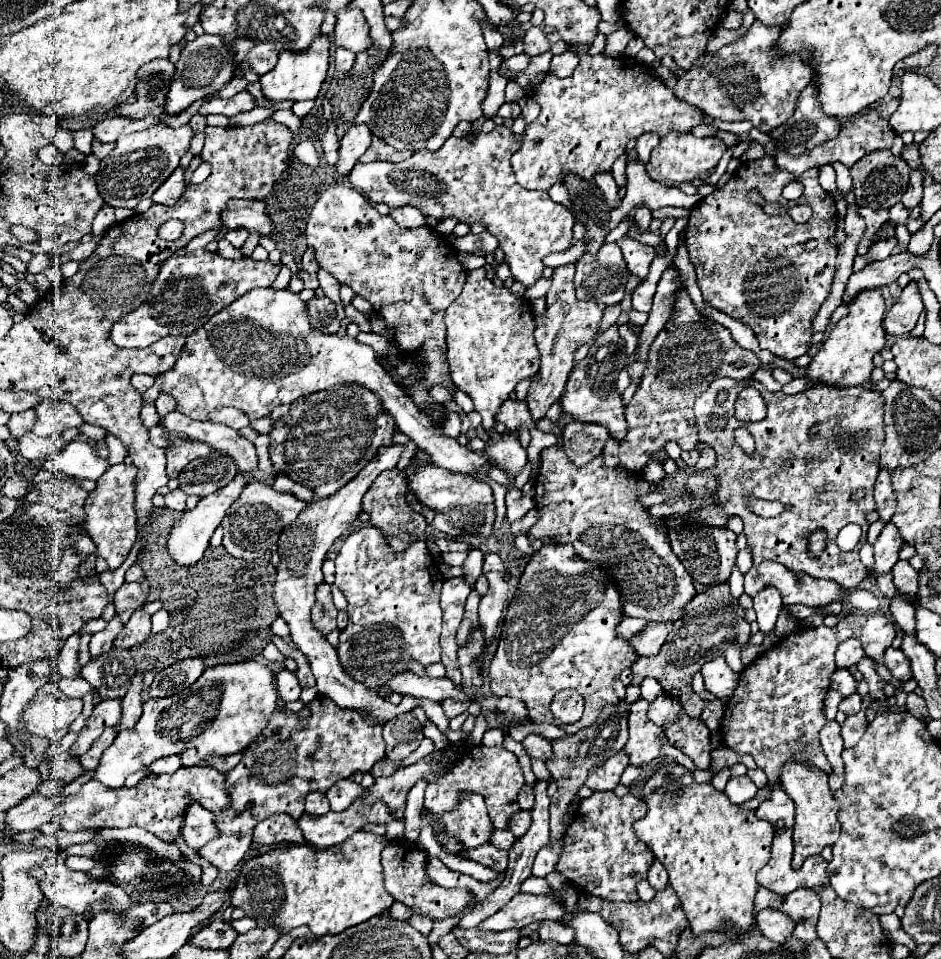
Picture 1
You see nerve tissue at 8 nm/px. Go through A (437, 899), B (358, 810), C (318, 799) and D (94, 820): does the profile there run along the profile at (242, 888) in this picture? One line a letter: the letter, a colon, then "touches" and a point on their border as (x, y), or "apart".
A: touches (383, 873)
B: touches (332, 846)
C: apart
D: apart

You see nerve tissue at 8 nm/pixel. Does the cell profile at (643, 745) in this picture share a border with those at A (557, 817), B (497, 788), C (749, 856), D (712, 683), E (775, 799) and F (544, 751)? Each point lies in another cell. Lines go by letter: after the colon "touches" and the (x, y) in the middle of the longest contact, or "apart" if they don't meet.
A: touches (628, 727)
B: apart
C: touches (682, 765)
D: apart
E: apart
F: apart

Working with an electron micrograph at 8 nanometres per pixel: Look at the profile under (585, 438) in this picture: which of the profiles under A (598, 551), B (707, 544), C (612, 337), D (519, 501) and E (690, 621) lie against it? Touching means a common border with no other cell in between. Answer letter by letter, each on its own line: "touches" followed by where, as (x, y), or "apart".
A: touches (576, 464)
B: apart
C: touches (594, 423)
D: apart
E: apart

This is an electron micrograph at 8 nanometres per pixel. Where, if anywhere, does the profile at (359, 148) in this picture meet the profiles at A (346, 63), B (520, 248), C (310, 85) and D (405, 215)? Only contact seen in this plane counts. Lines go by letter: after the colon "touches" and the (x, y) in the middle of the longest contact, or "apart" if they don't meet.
A: apart
B: touches (352, 168)
C: apart
D: apart

